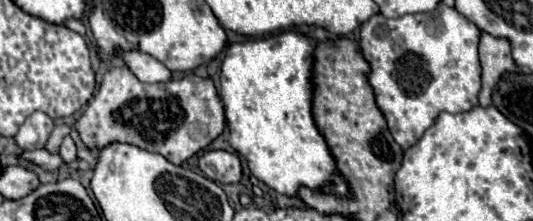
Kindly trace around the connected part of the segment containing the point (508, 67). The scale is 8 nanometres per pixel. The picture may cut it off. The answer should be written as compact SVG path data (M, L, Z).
M480 33L478 53L480 53L480 65L482 65L482 89L480 89L478 101L482 107L488 107L490 93L496 81L500 79L502 73L516 71L516 65L510 55L508 39L496 39L488 33Z

